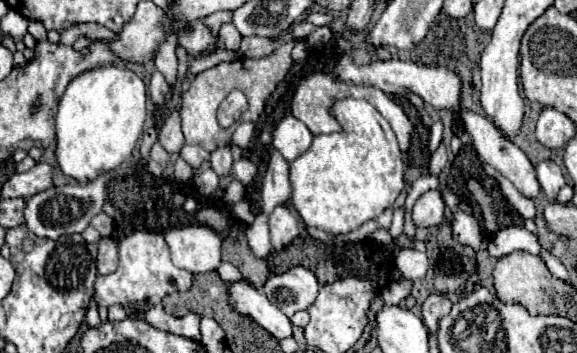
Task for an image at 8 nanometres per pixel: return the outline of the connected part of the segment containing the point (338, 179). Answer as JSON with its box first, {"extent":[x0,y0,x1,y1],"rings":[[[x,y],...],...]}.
{"extent":[290,98,406,236],"rings":[[[346,98],[334,102],[332,112],[336,120],[342,124],[344,132],[314,136],[312,146],[290,164],[290,182],[292,182],[292,204],[298,210],[300,218],[310,226],[316,226],[332,236],[338,236],[356,230],[360,224],[368,220],[374,220],[394,204],[400,190],[404,188],[406,162],[402,158],[402,152],[398,148],[390,124],[380,116],[380,112],[372,104],[368,104],[366,100]]]}

